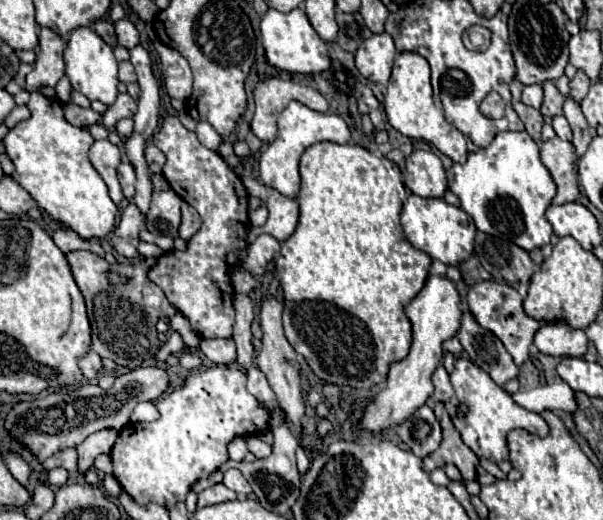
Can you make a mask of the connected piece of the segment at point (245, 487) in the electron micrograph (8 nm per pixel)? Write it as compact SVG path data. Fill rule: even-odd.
M228 469L224 473L224 481L222 481L228 489L236 491L236 493L244 493L244 495L250 495L252 493L252 487L250 483L244 479L244 475L238 471L238 469Z

